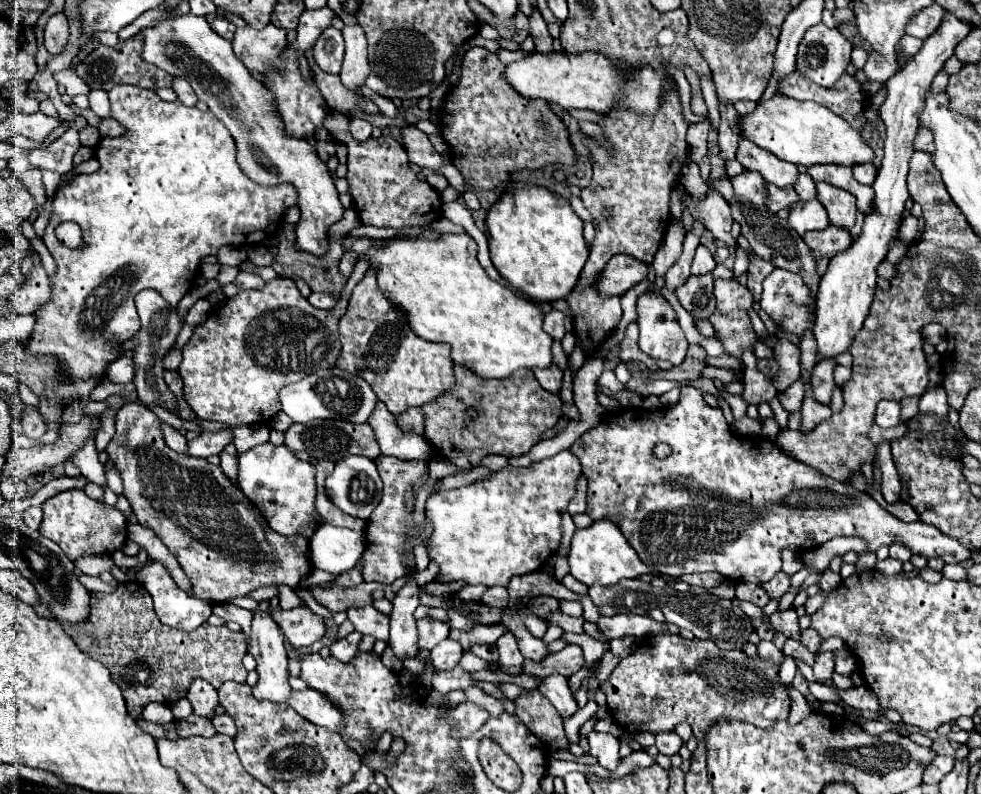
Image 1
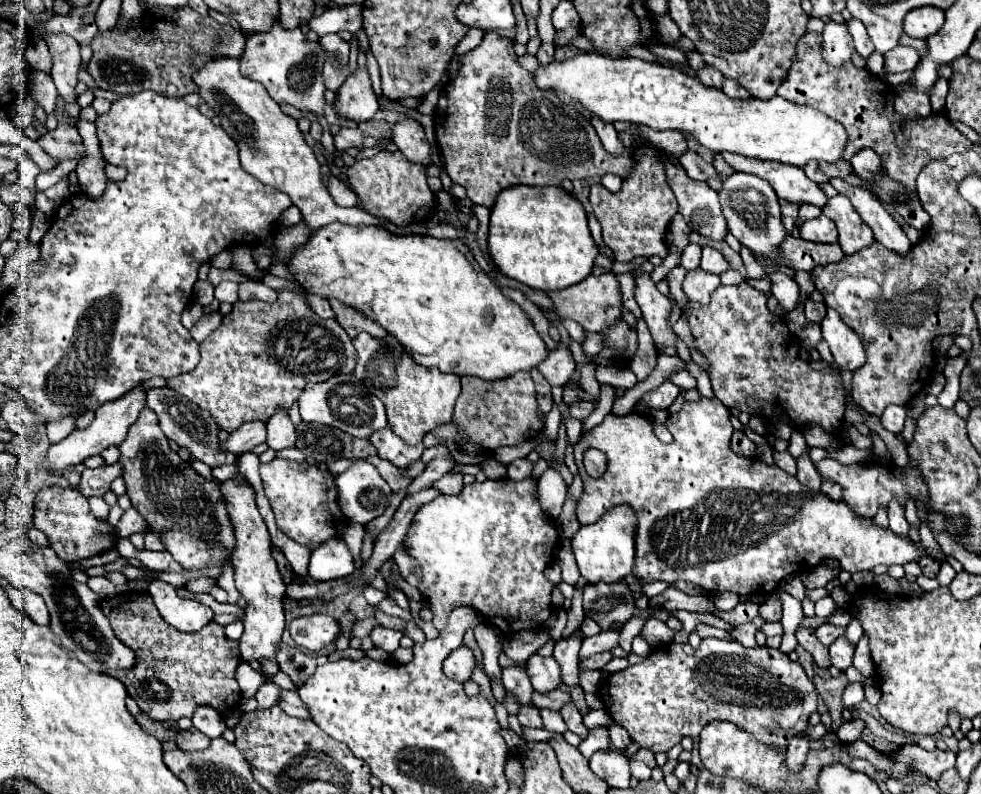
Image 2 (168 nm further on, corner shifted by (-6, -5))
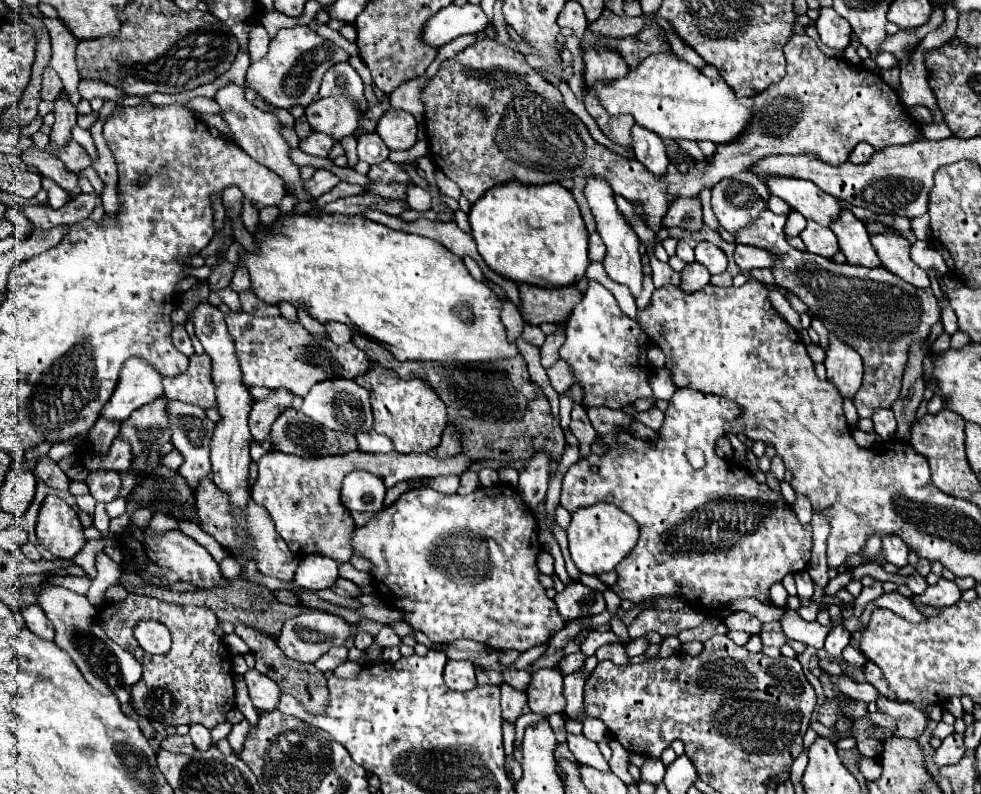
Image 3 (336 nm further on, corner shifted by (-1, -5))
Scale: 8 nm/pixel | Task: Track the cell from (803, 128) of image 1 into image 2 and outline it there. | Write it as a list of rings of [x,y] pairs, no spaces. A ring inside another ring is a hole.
[[[583,53],[561,63],[543,65],[533,75],[539,89],[563,91],[603,121],[639,123],[655,131],[675,129],[683,135],[693,135],[703,147],[717,153],[731,151],[803,167],[811,159],[833,163],[841,159],[847,145],[843,125],[813,107],[795,105],[781,97],[769,101],[755,97],[731,99],[721,89],[705,87],[697,77],[673,65]]]

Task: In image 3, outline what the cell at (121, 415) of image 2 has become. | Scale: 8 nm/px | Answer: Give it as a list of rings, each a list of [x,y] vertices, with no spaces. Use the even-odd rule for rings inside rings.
[[[130,359],[122,369],[118,387],[110,401],[102,407],[100,417],[108,421],[126,421],[134,409],[152,403],[162,397],[162,377],[156,371],[142,363],[142,359]]]

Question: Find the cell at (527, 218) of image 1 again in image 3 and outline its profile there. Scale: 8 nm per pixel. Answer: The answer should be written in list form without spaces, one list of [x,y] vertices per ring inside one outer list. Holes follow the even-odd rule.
[[[508,183],[492,187],[472,205],[470,225],[486,265],[514,283],[536,287],[576,285],[590,265],[588,231],[578,203],[560,183]]]

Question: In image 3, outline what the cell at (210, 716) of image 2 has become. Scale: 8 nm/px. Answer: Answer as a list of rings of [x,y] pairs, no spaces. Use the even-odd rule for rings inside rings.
[[[192,723],[190,725],[190,737],[196,745],[196,749],[206,749],[212,745],[212,735],[210,735],[210,729],[200,725],[200,723]]]

